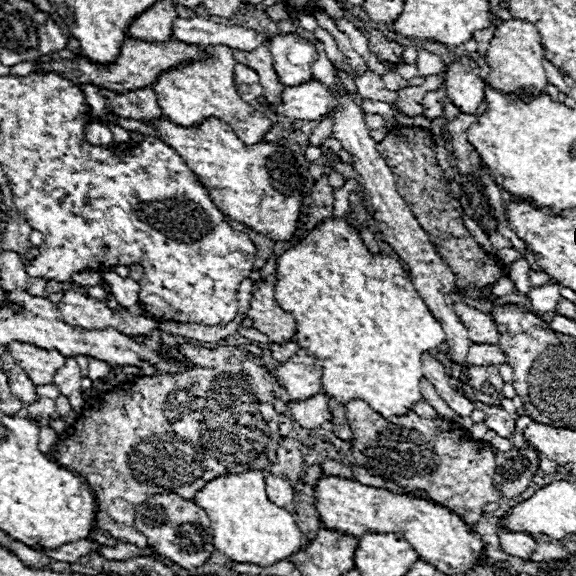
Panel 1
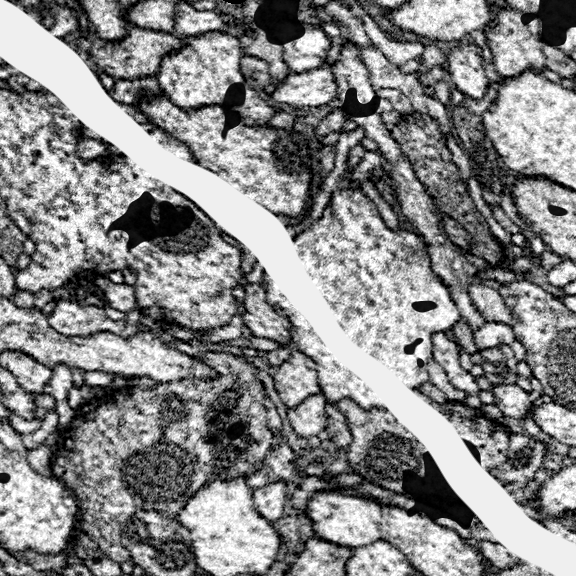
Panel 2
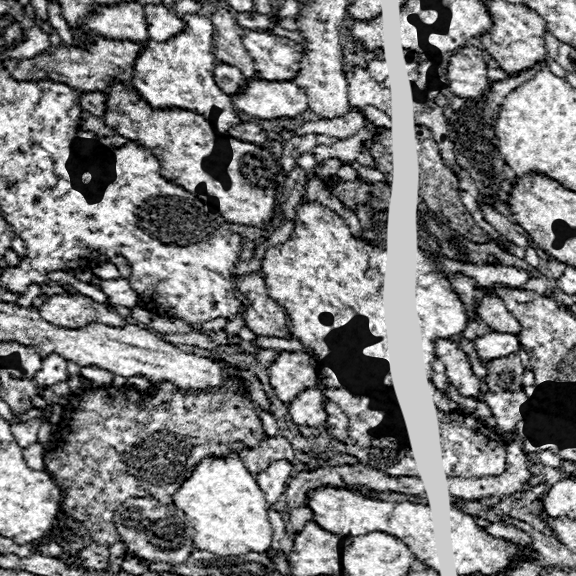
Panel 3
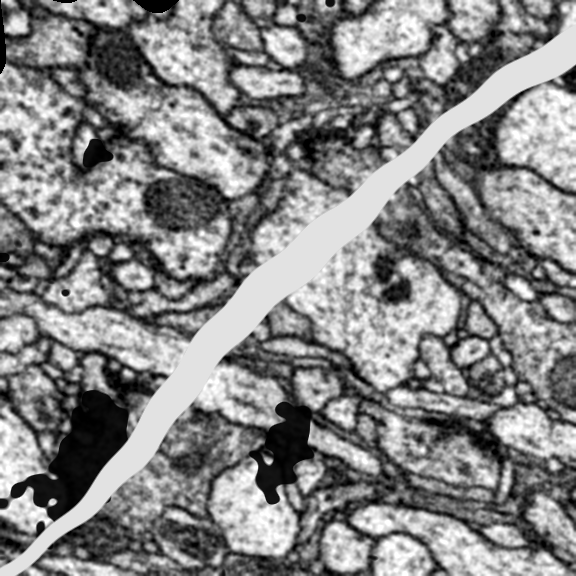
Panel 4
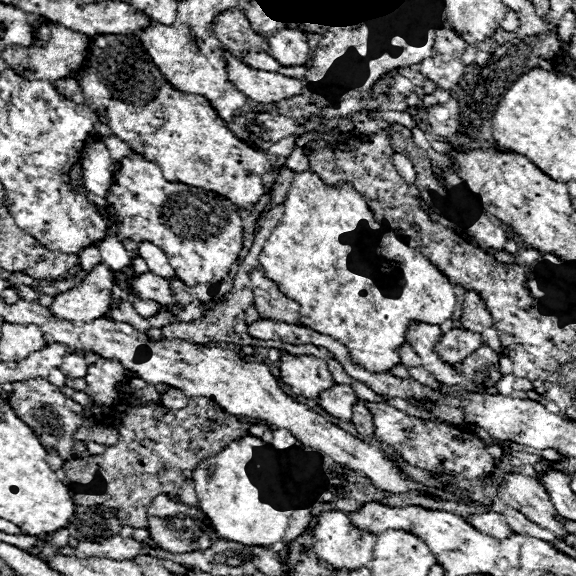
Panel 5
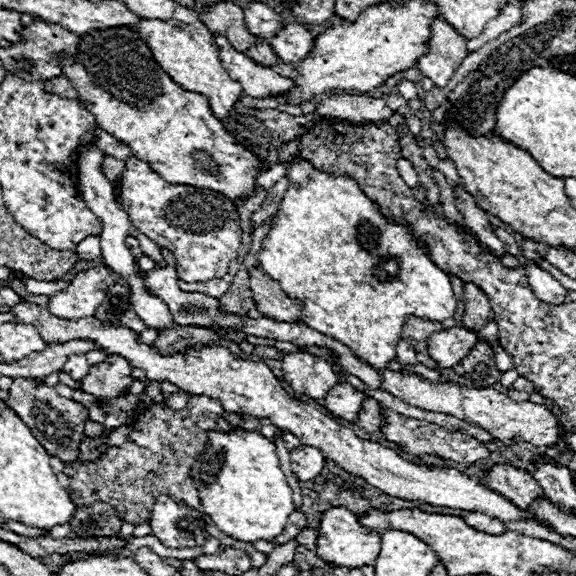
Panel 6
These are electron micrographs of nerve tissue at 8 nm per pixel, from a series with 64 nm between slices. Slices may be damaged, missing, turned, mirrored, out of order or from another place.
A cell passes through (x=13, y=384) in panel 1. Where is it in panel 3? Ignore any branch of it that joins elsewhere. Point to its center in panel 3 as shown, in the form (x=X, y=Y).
(x=18, y=393)

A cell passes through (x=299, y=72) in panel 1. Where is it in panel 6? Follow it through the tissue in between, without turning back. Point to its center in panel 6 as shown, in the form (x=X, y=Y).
(x=292, y=44)

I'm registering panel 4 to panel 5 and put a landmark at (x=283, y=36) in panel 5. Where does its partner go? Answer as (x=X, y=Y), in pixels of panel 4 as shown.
(x=278, y=31)

